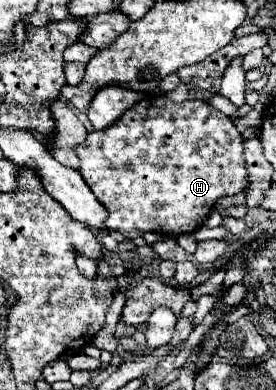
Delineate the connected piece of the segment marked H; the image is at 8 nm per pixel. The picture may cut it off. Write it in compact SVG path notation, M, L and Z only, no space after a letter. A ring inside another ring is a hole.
M165 94L145 96L119 116L115 124L87 134L85 142L77 144L73 150L81 160L79 172L83 180L109 212L105 230L121 232L125 238L137 238L145 232L177 238L195 232L219 198L235 196L245 190L247 168L243 160L243 136L237 132L231 118L201 100L175 104Z

